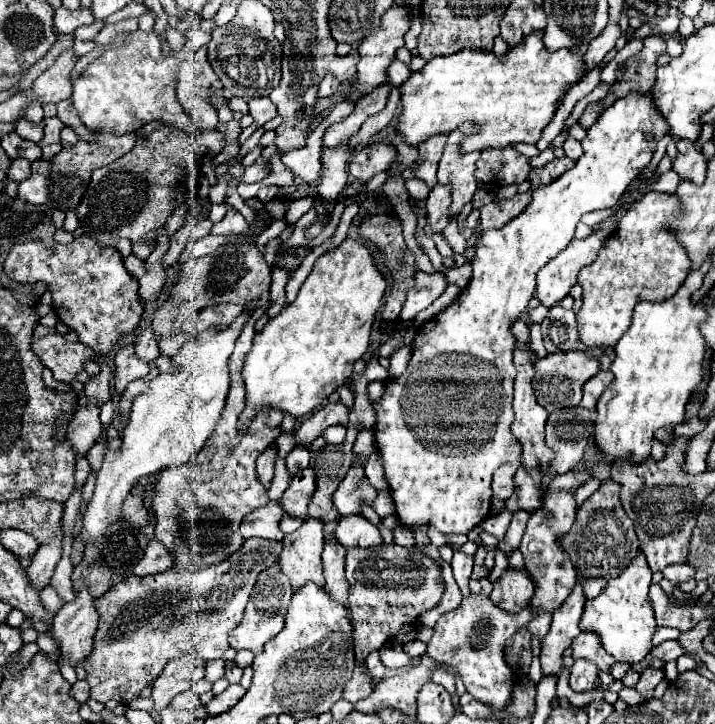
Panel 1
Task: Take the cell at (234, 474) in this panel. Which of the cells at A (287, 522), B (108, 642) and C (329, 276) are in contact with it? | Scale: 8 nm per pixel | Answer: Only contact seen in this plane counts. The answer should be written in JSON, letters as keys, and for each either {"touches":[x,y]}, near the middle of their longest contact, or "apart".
{"A":"apart","B":{"touches":[210,565]},"C":{"touches":[245,393]}}

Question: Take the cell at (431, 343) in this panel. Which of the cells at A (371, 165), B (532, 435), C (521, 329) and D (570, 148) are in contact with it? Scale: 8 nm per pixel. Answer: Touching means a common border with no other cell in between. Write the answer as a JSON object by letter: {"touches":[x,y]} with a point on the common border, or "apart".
{"A":"apart","B":{"touches":[512,403]},"C":{"touches":[510,329]},"D":{"touches":[582,151]}}

